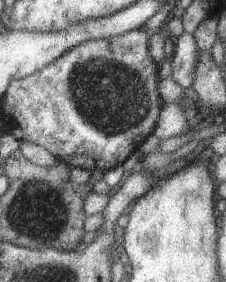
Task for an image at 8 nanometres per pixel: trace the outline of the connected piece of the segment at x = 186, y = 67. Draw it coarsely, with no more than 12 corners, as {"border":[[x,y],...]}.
{"border":[[193,34],[173,39],[172,79],[186,92],[193,80]]}

